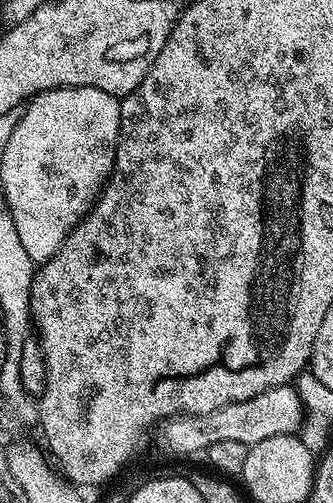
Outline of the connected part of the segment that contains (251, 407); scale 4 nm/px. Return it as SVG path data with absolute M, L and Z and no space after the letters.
M283 384L270 390L262 390L254 398L234 402L230 406L203 412L200 416L181 414L171 417L159 425L160 444L176 456L188 456L191 452L203 453L214 442L242 442L253 445L275 435L290 435L300 431L304 423L304 404L292 384Z

